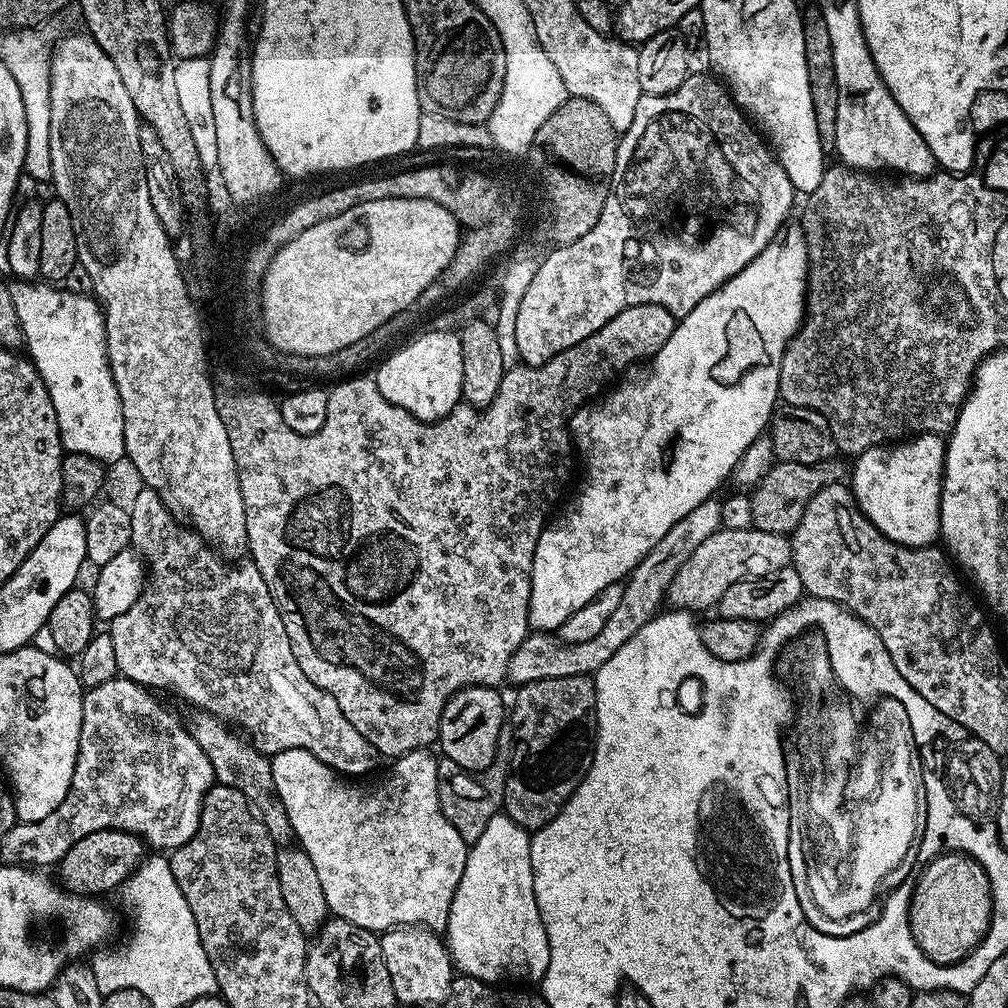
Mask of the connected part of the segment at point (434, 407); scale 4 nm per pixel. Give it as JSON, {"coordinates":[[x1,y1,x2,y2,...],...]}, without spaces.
{"coordinates":[[427,331,397,352,389,351,379,361,380,369,374,372,374,379,378,390,382,390,382,398,394,402,394,406,402,406,414,418,431,422,449,416,461,403,462,346,455,331]]}

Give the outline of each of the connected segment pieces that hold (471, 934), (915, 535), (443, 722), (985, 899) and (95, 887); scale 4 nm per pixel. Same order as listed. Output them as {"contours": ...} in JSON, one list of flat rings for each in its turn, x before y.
{"contours":[[[498,814,494,818,490,818,490,822,486,822,486,830,482,830,482,838,478,838,470,845,466,858,466,870,462,870,462,882,458,882,458,890,454,890,454,902,450,902,450,914,448,915,446,929,448,955,452,957,457,973,473,976,476,980,481,980,487,984,501,984,504,986,536,986,543,981,546,970,550,966,550,942,536,901,536,874,534,865,530,862,531,845,529,829,518,826,518,822,511,820,507,814]],[[922,432,891,446,867,448,855,457,856,465,850,468,852,497,883,536,907,548,926,548,941,539,940,499,947,449,943,435]],[[474,684,452,695,440,719,438,748,443,759,458,762,467,772,485,772,492,765,506,728,506,700,504,704,498,693,496,688]],[[942,845,924,861,908,903,905,925,920,955,937,966,958,966,976,956,996,924,995,883,983,860,967,848]],[[107,828,94,834,86,834,86,838,78,838,70,850,60,859,58,871,59,883,77,896,89,898,103,897,103,892,115,893,127,880,129,874,145,859,146,845,133,832,123,832]]]}

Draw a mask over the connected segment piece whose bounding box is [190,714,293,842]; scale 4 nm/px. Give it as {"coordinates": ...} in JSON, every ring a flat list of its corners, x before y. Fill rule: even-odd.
{"coordinates":[[207,714,197,715,196,721,191,721,192,737,202,746,206,758,210,758,212,775,226,786,234,786,248,799,248,803,264,821,266,830,277,842,288,842,293,839,292,827,286,818,286,810,276,798,276,787,272,781,272,761,265,753,253,748,247,739,235,736,235,731,226,727,225,721],[232,731,232,732,227,732],[284,840,284,841,283,841]]}

